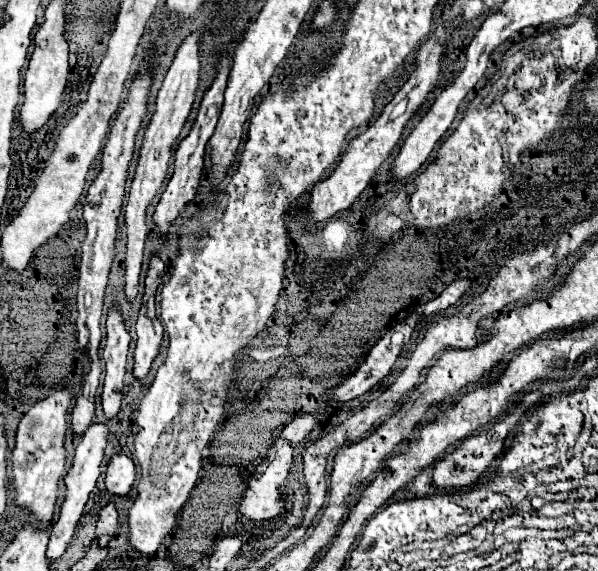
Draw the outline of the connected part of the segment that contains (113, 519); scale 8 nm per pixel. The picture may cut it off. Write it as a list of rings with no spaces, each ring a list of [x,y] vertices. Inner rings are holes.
[[[110,502],[100,510],[100,518],[98,518],[98,524],[96,524],[96,538],[100,540],[102,548],[108,544],[106,538],[114,536],[116,526],[118,526],[118,512],[116,512],[116,506]]]

